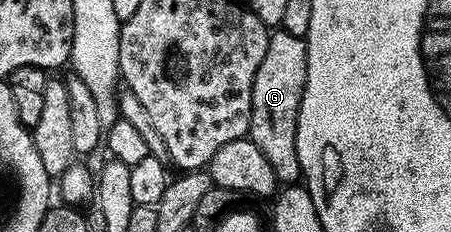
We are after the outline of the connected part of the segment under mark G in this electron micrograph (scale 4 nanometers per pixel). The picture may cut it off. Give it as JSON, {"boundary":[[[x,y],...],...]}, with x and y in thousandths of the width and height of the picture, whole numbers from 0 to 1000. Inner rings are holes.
{"boundary":[[[623,129],[599,138],[594,216],[585,233],[585,267],[576,267],[576,302],[568,302],[568,336],[559,353],[559,509],[550,595],[594,681],[608,746],[627,797],[641,802],[670,776],[665,681],[656,664],[656,560],[661,556],[661,478],[670,453],[674,371],[683,336],[683,233],[676,168],[656,147],[639,147]]]}

